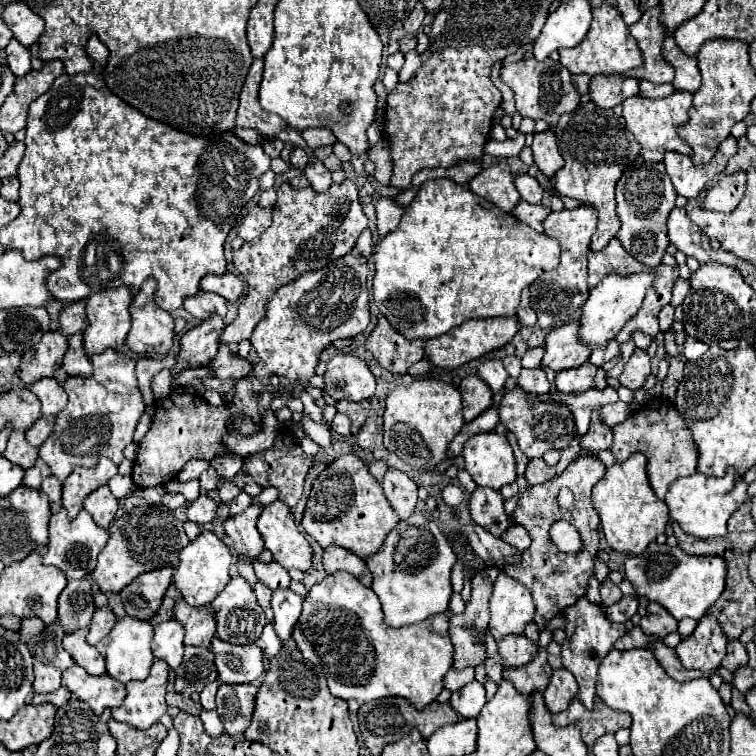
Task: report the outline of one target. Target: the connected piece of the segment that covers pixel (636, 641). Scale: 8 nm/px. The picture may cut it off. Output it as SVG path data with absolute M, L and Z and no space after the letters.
M634 626L626 636L622 636L616 644L614 644L614 648L616 650L632 650L632 648L644 648L646 644L650 644L650 642L654 642L656 638L652 638L652 636L646 636L638 626Z

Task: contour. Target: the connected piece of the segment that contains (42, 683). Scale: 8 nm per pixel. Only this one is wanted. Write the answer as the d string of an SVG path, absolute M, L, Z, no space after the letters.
M54 622L46 626L44 632L36 634L28 640L28 650L34 658L34 684L32 690L36 694L56 692L60 688L60 680L68 666L74 666L72 656L62 646L64 628Z

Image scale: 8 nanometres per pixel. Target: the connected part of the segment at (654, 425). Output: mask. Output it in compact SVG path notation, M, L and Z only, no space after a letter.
M654 398L654 400L646 402L638 412L630 414L630 418L626 422L612 428L612 432L614 432L614 444L610 450L616 458L616 462L624 462L634 452L642 452L648 460L646 472L648 472L650 486L654 488L654 492L660 500L664 500L664 494L668 492L670 482L696 472L698 450L692 440L692 434L688 432L678 410L666 398Z

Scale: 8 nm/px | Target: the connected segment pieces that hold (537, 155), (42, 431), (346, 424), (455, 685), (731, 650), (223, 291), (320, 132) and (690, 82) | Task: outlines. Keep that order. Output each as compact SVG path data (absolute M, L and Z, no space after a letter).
M542 132L542 134L534 134L534 142L532 142L532 152L534 152L534 162L540 168L540 172L548 178L552 178L562 166L564 166L564 158L558 152L556 146L556 136L552 132Z
M42 416L40 420L36 420L36 424L26 432L26 440L40 448L44 444L44 440L50 436L52 432L52 426L54 426L54 416Z
M336 414L336 418L334 418L334 424L332 424L332 430L336 432L336 434L342 434L342 436L348 436L350 434L350 420L348 420L348 416L344 416L344 414Z
M450 668L450 672L444 676L444 688L450 692L460 690L464 684L474 680L474 668L466 668L466 670L454 670Z
M740 640L728 642L728 654L724 656L722 666L730 672L734 672L736 668L742 668L742 666L748 666L748 654L746 654L746 648Z
M226 272L226 274L222 274L222 276L208 274L208 276L204 276L204 278L200 280L200 286L202 286L202 290L206 290L206 292L220 294L220 296L226 298L228 302L238 302L238 298L240 298L242 292L244 292L244 282L242 282L238 276L230 274L230 272Z
M324 126L304 130L304 132L302 132L302 138L306 140L308 148L312 148L312 150L316 150L316 148L320 148L320 146L328 146L328 144L334 144L334 142L336 142L336 136L332 134L332 130L330 130L330 128L324 128Z
M668 40L662 46L662 56L676 70L676 76L674 76L672 86L676 90L686 90L686 92L692 92L694 94L700 88L700 72L698 72L696 58L686 56L678 46L670 48Z

